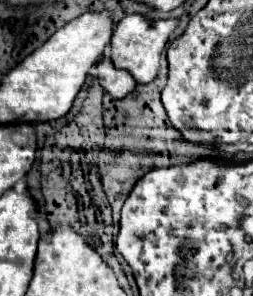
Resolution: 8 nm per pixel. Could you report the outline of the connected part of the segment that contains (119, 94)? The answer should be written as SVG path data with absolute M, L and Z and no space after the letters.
M104 58L98 66L96 66L96 78L102 86L102 90L106 94L112 96L112 100L120 100L126 94L130 94L136 86L134 78L126 72L126 70L116 70L114 64L110 62L110 58Z

